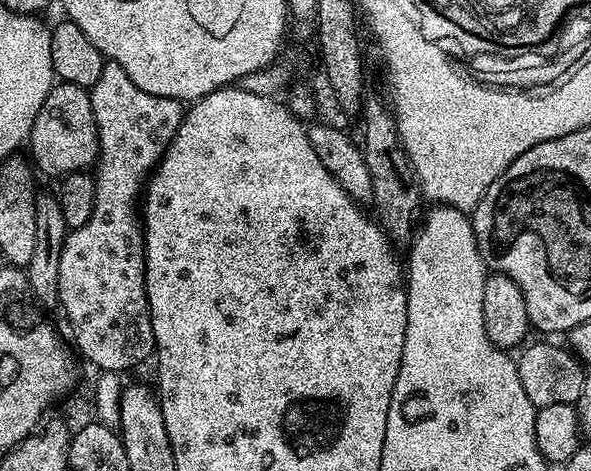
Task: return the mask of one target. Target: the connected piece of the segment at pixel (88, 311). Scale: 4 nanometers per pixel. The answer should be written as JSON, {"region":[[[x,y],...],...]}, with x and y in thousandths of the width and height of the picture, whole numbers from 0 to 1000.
{"region":[[[184,130],[174,132],[169,172],[162,172],[151,195],[156,240],[166,268],[166,333],[156,357],[162,427],[146,476],[124,484],[105,522],[98,641],[102,660],[118,675],[118,703],[125,709],[124,735],[130,752],[137,760],[140,754],[156,777],[166,779],[168,790],[212,792],[237,777],[264,745],[247,628],[247,514],[240,507],[237,416],[261,357],[305,274],[311,219],[305,210],[244,197],[244,189],[232,185],[223,163],[203,146],[203,138]]]}

